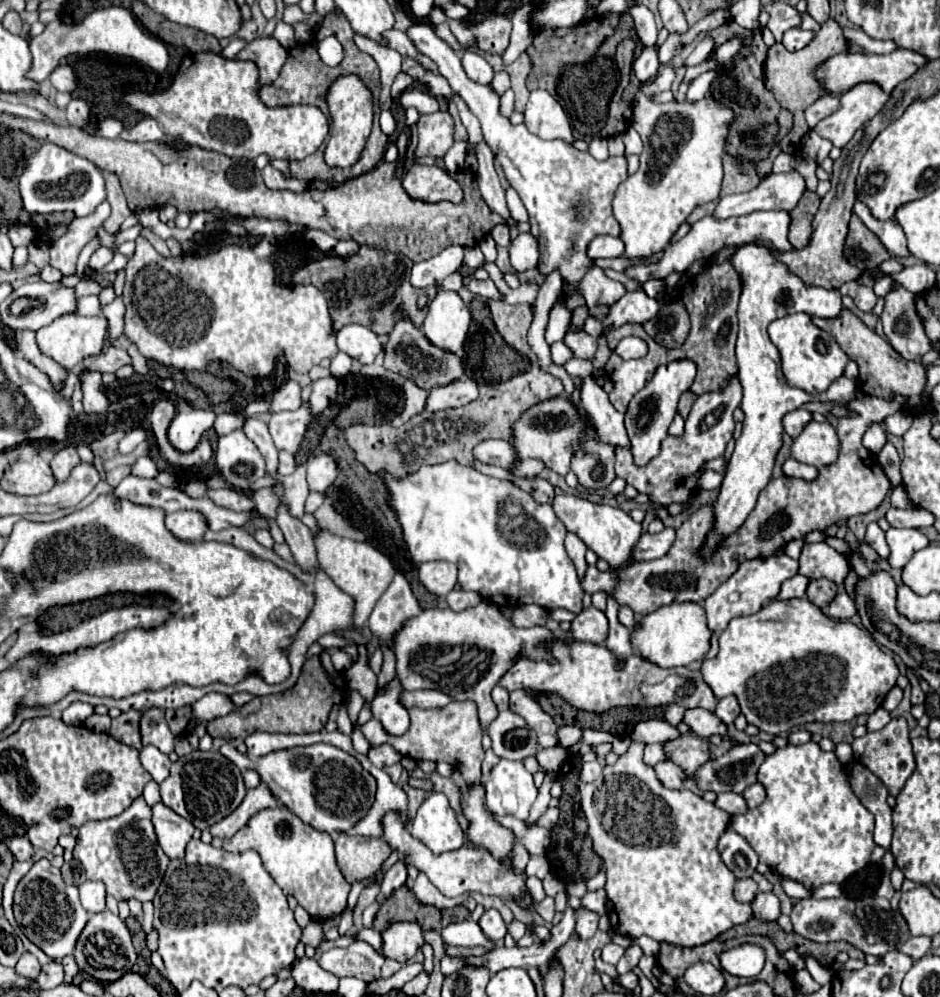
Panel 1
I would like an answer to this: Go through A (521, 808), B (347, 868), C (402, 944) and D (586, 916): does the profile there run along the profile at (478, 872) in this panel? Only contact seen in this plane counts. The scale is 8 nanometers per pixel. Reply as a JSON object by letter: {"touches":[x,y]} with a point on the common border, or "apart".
{"A":"apart","B":{"touches":[386,842]},"C":"apart","D":"apart"}

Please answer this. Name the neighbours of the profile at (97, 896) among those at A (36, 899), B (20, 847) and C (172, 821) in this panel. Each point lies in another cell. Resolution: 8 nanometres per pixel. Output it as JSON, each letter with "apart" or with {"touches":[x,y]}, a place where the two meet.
{"A":{"touches":[80,901]},"B":"apart","C":"apart"}

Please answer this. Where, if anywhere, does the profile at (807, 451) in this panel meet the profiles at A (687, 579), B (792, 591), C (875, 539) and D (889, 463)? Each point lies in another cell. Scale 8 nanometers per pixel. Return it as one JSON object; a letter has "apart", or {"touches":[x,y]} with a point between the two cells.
{"A":{"touches":[838,451]},"B":"apart","C":"apart","D":"apart"}

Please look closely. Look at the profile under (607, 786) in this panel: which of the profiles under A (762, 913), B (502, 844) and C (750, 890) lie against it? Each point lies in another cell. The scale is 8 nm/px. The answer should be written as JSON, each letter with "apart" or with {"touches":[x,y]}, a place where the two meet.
{"A":{"touches":[752,910]},"B":"apart","C":{"touches":[736,898]}}

